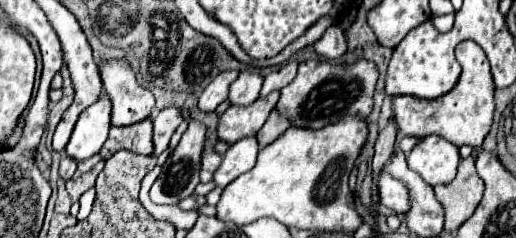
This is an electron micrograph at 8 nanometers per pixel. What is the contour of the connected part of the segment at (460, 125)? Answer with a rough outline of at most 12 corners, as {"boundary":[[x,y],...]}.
{"boundary":[[458,45],[458,85],[438,101],[392,97],[400,135],[482,145],[496,109],[490,63]]}

